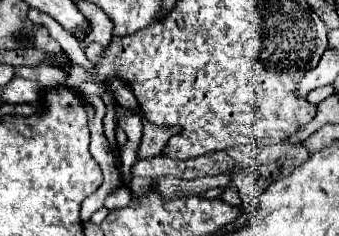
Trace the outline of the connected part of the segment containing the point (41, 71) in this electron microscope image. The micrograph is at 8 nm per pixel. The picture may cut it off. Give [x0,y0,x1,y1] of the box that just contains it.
[17,64,65,88]

